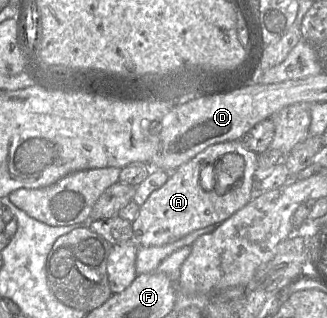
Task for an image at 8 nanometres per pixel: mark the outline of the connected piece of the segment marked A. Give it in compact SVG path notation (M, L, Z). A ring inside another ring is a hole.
M242 140L216 143L207 147L194 158L170 172L167 182L159 189L153 191L147 200L139 208L136 219L132 222L133 238L138 246L153 247L163 246L188 235L189 233L213 225L222 223L238 210L245 207L255 195L255 172L258 167L258 154L246 148ZM227 153L238 154L244 159L244 174L240 183L225 194L218 194L215 187L211 191L204 190L200 185L200 172L208 164L213 164L216 169L218 160Z

